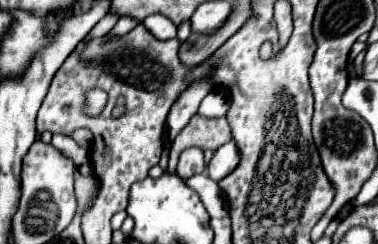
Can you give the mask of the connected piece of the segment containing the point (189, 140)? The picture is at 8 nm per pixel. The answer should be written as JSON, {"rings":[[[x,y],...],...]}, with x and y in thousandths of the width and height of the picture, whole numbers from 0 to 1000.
{"rings":[[[516,467],[452,590],[447,689],[468,680],[474,631],[500,598],[526,598],[537,615],[542,607],[574,615],[579,598],[601,590],[608,574],[614,545],[601,484],[532,484],[526,467]]]}

